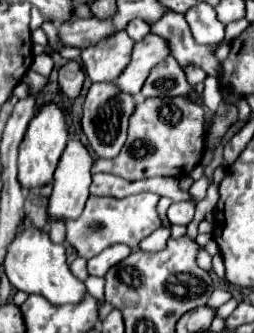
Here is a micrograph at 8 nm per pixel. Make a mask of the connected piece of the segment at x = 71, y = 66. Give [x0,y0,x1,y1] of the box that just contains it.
[59,60,85,100]

